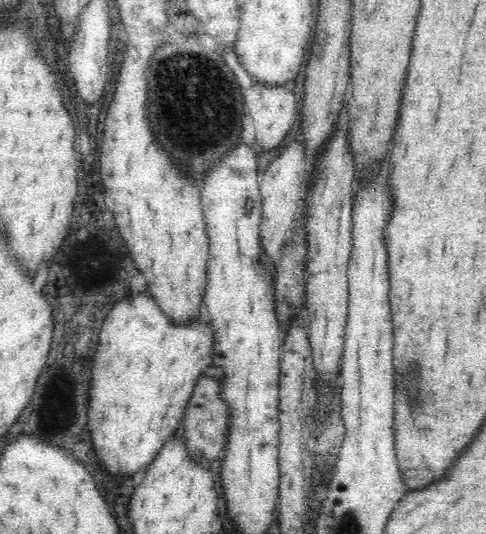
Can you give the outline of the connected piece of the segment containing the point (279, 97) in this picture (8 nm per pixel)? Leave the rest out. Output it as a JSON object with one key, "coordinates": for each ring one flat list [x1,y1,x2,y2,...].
{"coordinates":[[253,82,244,91,244,100,248,118,252,120,252,128,254,128,254,136,256,136,254,140,265,152,278,148,284,142,284,138,288,136,288,132,299,122,300,106,294,97,292,85,264,86,259,82]]}

